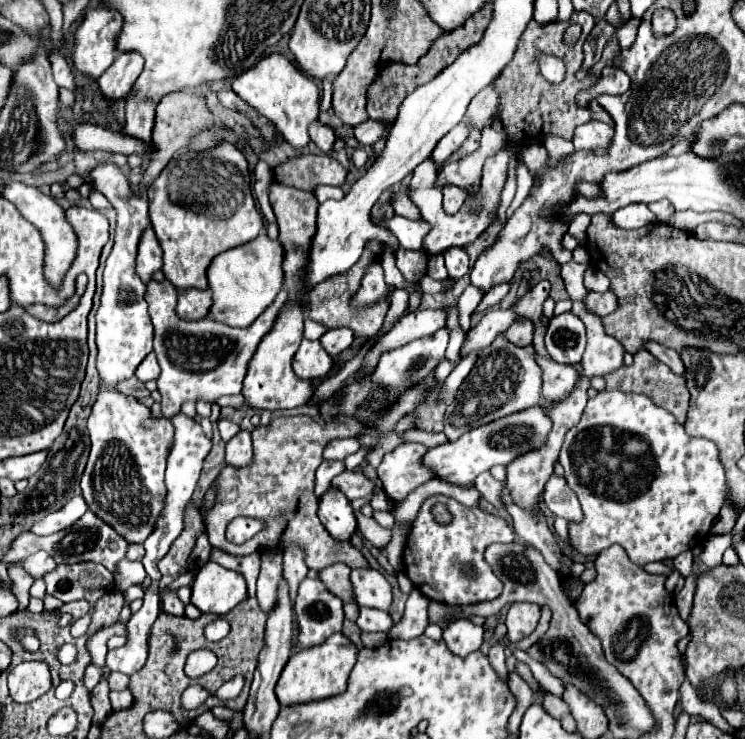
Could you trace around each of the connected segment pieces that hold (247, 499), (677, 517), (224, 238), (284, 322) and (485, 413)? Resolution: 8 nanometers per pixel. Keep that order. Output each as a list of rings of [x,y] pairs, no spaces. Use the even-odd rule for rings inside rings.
[[[290,416],[276,418],[270,426],[258,426],[252,430],[254,442],[254,462],[246,468],[224,466],[216,484],[218,496],[216,506],[206,512],[206,534],[208,542],[214,548],[220,548],[234,556],[246,556],[250,552],[274,548],[274,546],[292,546],[298,544],[306,550],[308,568],[322,570],[334,562],[346,562],[350,568],[366,568],[366,558],[350,542],[334,542],[328,530],[316,516],[316,496],[314,496],[314,472],[320,466],[320,454],[326,444],[334,438],[356,438],[362,432],[362,422],[314,422],[308,416]],[[236,516],[250,516],[266,520],[266,530],[258,532],[244,544],[232,544],[226,540],[226,526]]]
[[[604,390],[604,392],[598,392],[594,398],[590,398],[580,422],[568,430],[558,460],[564,466],[564,478],[566,478],[568,486],[574,490],[574,494],[578,496],[582,512],[584,512],[582,522],[570,522],[568,524],[568,544],[576,552],[580,552],[582,556],[596,556],[598,552],[610,548],[612,544],[620,544],[628,552],[630,560],[634,564],[638,564],[638,566],[644,566],[644,564],[656,562],[656,560],[668,560],[668,558],[672,560],[678,554],[686,552],[686,550],[692,550],[694,544],[698,544],[698,542],[702,542],[706,538],[712,523],[724,504],[724,498],[728,494],[725,470],[722,462],[720,462],[718,446],[712,440],[688,436],[684,432],[684,426],[668,410],[662,410],[660,406],[656,406],[654,400],[648,398],[646,394],[634,394],[634,392],[626,394],[626,392],[616,392],[616,390],[614,392]]]
[[[228,142],[208,152],[188,152],[180,160],[172,160],[148,188],[148,202],[150,222],[164,250],[162,272],[180,292],[190,288],[206,290],[206,268],[214,256],[254,240],[264,226],[264,218],[252,196],[248,162],[244,154]],[[184,158],[188,158],[192,174],[190,192],[188,186],[182,186],[182,178],[176,170],[180,162],[186,164]]]
[[[288,302],[280,312],[278,322],[274,324],[274,330],[270,330],[270,334],[266,334],[266,338],[260,342],[260,346],[248,366],[248,374],[244,378],[244,388],[242,388],[244,404],[248,408],[284,410],[284,408],[302,406],[312,398],[314,388],[310,386],[308,380],[298,380],[298,376],[294,374],[292,364],[290,364],[292,356],[296,354],[296,348],[300,346],[300,340],[302,340],[304,316],[306,316],[306,308],[302,306],[302,302]]]
[[[504,336],[496,338],[490,346],[486,346],[478,354],[472,372],[466,376],[454,400],[446,408],[444,434],[448,442],[458,440],[466,430],[484,426],[498,418],[536,406],[542,396],[540,390],[542,390],[542,370],[538,370],[538,364],[534,362],[534,346],[518,348],[512,342],[506,342]]]

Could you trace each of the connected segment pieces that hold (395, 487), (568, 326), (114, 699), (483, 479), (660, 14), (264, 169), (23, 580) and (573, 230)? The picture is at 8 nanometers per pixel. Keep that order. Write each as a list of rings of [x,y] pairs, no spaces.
[[[408,442],[384,456],[378,466],[378,480],[392,502],[400,502],[408,492],[434,478],[430,470],[418,466],[418,458],[426,454],[426,450],[424,444]]]
[[[572,312],[558,314],[550,320],[546,332],[546,350],[558,364],[578,364],[586,346],[584,324]]]
[[[128,690],[110,692],[110,702],[112,702],[112,710],[124,710],[134,702],[134,698],[132,698],[132,694]]]
[[[486,470],[486,472],[482,472],[478,478],[476,478],[476,490],[488,500],[488,502],[492,502],[498,510],[504,510],[504,506],[498,502],[498,490],[502,490],[502,482],[498,482],[492,474],[490,474],[490,470]]]
[[[656,10],[652,18],[652,30],[658,38],[670,36],[676,30],[676,16],[672,10]]]
[[[260,160],[256,164],[256,170],[254,170],[254,192],[256,192],[256,198],[260,202],[260,208],[262,208],[262,214],[268,222],[274,222],[274,212],[272,212],[272,206],[268,202],[268,192],[270,192],[270,184],[274,182],[274,172],[272,168]]]
[[[20,562],[8,564],[8,574],[10,574],[12,582],[14,582],[14,590],[12,590],[12,592],[14,592],[14,596],[20,600],[20,608],[24,610],[24,608],[28,606],[28,598],[30,598],[28,590],[30,590],[30,586],[34,584],[34,578],[32,578],[30,572],[24,570],[24,566],[22,566]]]
[[[578,214],[569,225],[568,233],[580,241],[586,239],[586,230],[590,224],[591,216],[588,214]]]

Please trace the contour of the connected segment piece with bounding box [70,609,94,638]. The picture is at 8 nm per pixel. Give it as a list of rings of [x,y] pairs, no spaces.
[[[90,609],[86,617],[82,617],[81,619],[78,619],[72,623],[70,632],[73,637],[75,638],[81,637],[87,632],[93,612],[94,609]]]

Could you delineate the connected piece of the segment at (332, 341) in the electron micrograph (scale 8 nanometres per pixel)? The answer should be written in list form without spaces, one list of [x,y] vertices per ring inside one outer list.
[[[332,328],[320,338],[324,350],[332,354],[332,358],[336,358],[342,350],[346,350],[352,344],[352,340],[354,340],[354,332],[350,328]]]

